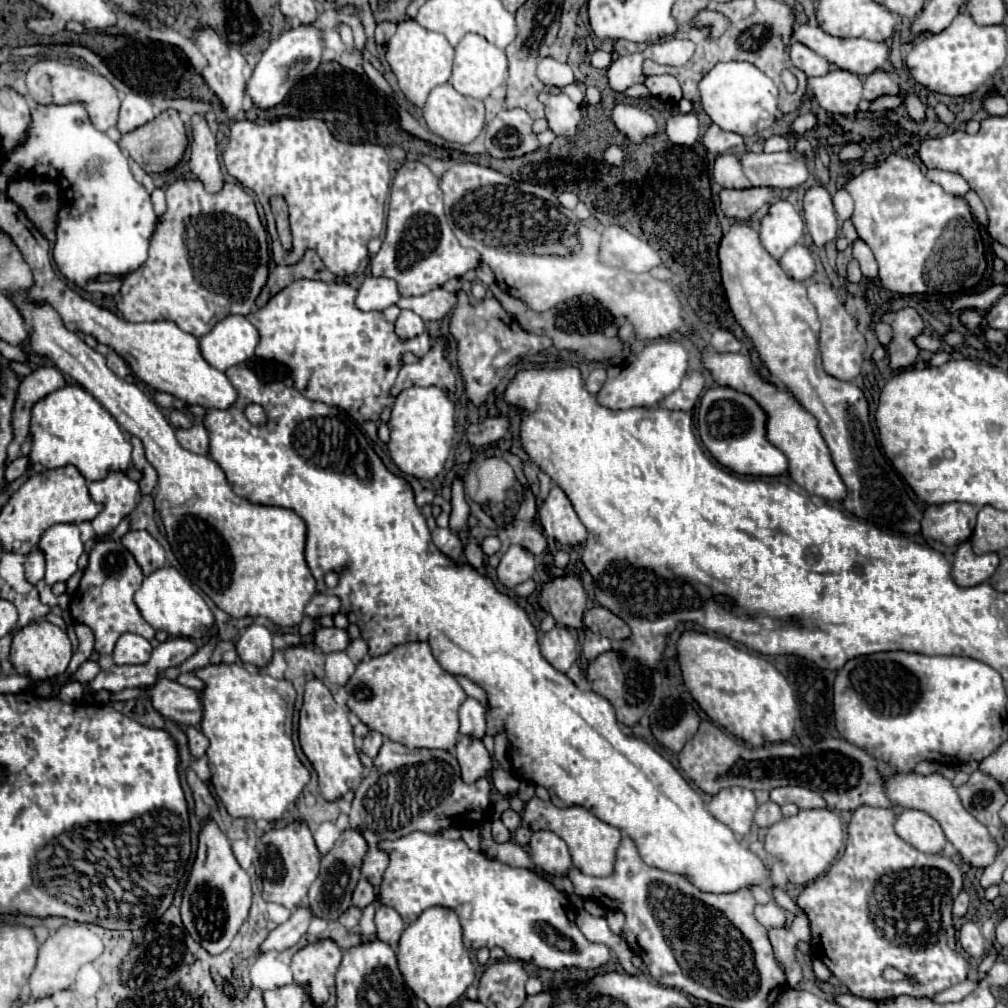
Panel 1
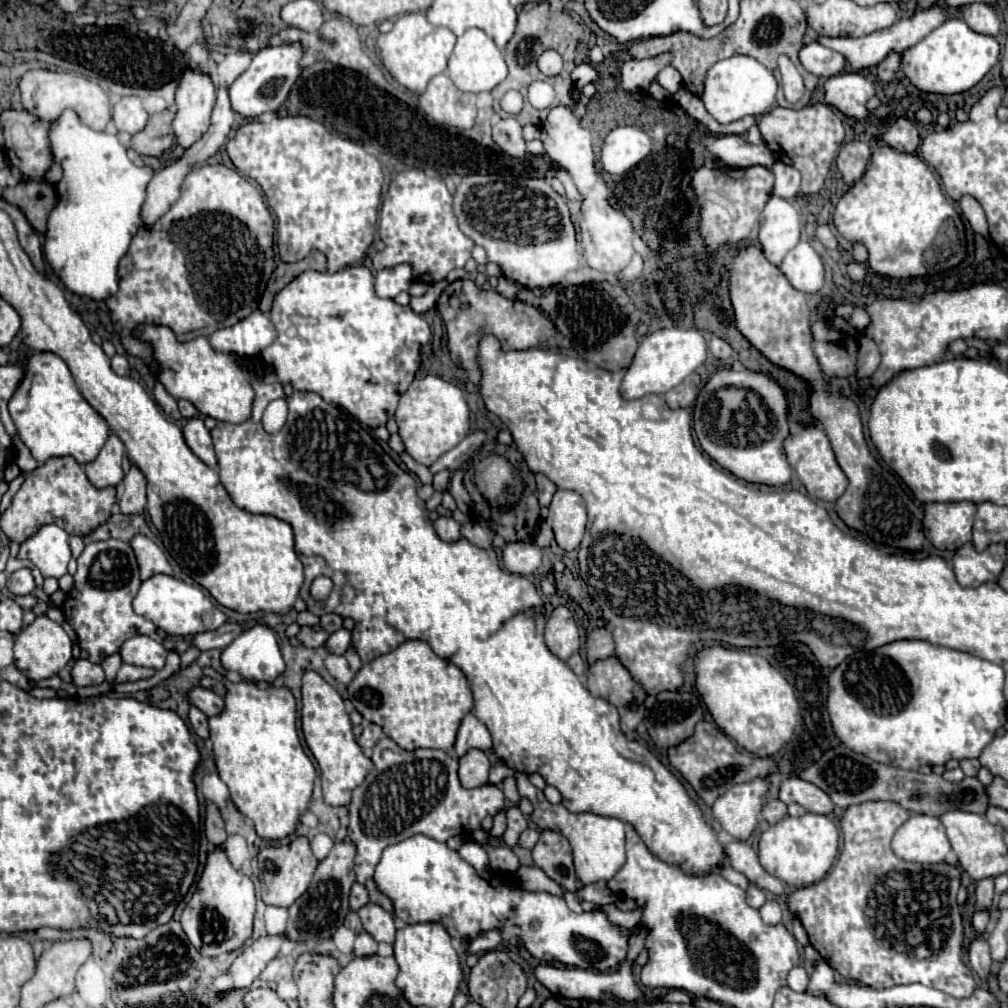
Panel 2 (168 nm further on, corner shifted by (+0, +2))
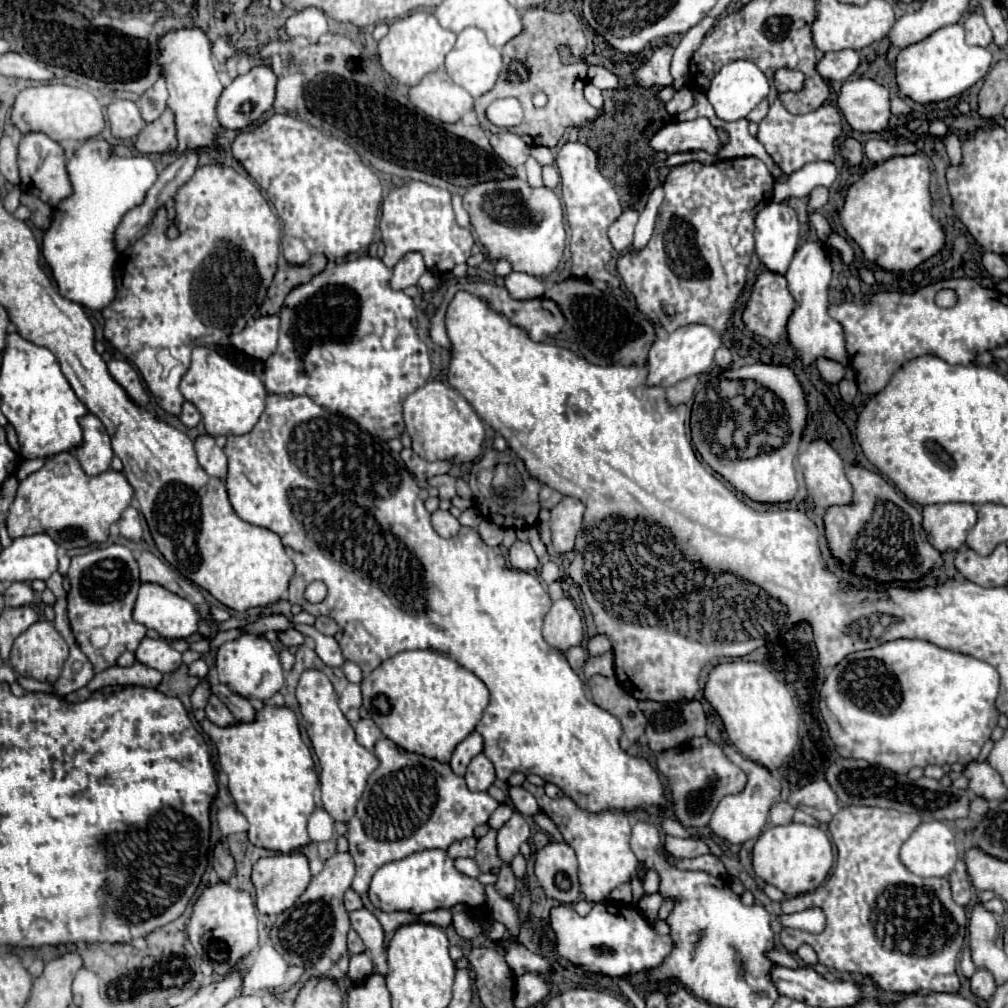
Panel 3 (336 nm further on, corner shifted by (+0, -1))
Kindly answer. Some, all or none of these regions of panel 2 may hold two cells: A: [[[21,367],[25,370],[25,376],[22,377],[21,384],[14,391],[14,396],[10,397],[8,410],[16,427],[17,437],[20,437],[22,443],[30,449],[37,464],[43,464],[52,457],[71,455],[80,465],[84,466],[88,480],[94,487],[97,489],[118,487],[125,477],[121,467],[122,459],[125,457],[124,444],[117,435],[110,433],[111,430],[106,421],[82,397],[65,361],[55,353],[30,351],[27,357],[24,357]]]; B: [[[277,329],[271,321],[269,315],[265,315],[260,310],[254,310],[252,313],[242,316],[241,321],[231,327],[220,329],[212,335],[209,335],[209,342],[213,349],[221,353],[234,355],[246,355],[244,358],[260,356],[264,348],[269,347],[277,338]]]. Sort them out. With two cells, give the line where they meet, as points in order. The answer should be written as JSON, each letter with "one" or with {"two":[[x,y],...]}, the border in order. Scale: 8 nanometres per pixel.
{"A":{"two":[[109,432],[95,457],[83,465]]},"B":"one"}

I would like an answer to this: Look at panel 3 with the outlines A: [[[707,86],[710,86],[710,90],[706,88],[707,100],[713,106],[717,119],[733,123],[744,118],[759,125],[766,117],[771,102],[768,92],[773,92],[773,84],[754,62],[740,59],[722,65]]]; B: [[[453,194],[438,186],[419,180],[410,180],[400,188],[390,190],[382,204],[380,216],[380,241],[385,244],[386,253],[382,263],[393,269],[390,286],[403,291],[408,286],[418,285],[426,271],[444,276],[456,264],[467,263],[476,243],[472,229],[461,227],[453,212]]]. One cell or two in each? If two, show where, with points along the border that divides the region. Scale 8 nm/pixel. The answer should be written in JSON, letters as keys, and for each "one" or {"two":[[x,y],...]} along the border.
{"A":{"two":[[769,98],[767,97],[762,100],[745,119]]},"B":{"two":[[393,268],[407,252],[416,251],[422,257],[427,270]]}}

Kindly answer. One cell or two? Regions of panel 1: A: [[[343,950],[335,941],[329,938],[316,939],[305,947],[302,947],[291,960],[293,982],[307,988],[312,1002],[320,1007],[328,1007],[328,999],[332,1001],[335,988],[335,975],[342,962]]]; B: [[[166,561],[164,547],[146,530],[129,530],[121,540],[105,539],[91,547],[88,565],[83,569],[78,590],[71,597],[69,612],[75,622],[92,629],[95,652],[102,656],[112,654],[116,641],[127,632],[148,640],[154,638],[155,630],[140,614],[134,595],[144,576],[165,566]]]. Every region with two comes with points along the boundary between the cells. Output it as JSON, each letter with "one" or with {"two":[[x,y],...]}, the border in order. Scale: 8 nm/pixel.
{"A":"one","B":{"two":[[121,540],[121,544],[133,556],[144,575]]}}

